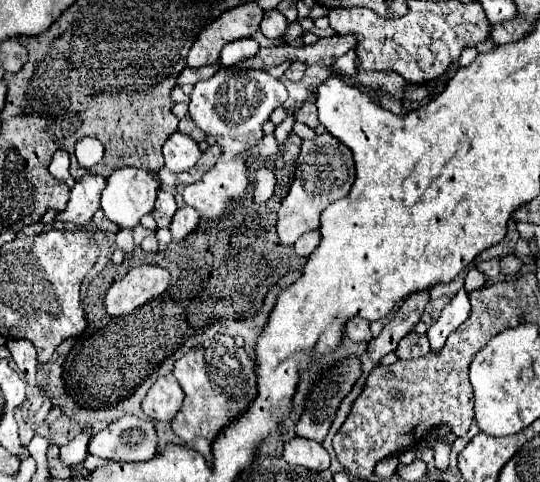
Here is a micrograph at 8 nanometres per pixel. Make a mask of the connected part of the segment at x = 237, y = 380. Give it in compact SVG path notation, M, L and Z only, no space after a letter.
M219 334L219 342L191 348L183 358L175 362L175 378L181 384L185 392L185 400L181 410L171 422L173 432L185 440L185 444L197 452L201 452L207 460L207 464L213 464L211 446L217 438L217 434L231 424L233 420L243 414L249 404L257 398L257 376L255 376L255 364L245 352L245 348L239 348L231 336Z

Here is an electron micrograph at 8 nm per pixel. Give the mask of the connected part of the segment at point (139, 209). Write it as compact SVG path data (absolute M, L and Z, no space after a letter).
M121 168L107 178L101 194L105 216L119 226L137 226L153 210L159 180L145 168Z

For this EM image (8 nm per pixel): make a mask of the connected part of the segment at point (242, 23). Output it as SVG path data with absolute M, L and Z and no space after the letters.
M245 2L223 12L213 24L201 30L195 44L187 54L187 68L199 68L219 62L219 52L225 44L249 38L257 32L259 22L263 20L263 10L255 2Z

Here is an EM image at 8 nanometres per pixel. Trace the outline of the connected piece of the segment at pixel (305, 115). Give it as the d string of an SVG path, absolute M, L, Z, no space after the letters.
M311 102L311 104L307 104L305 108L301 108L297 114L295 114L295 120L297 122L303 122L303 124L307 124L309 128L317 128L319 126L319 120L317 120L317 114L315 114L315 104Z

